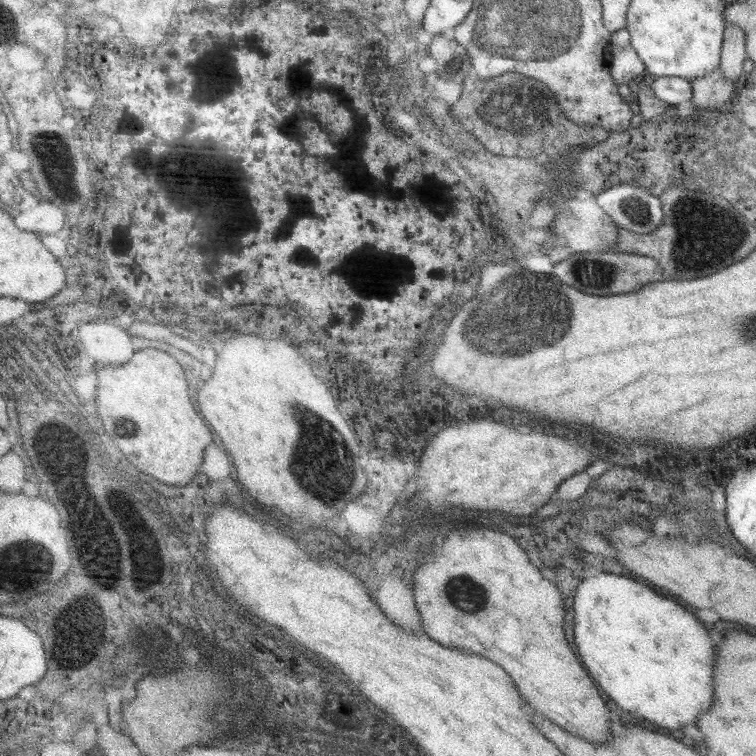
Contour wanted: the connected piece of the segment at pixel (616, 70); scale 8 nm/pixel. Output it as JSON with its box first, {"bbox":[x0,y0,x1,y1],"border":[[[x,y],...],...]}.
{"bbox":[609,46,645,85],"border":[[[611,46],[611,68],[609,75],[616,85],[627,84],[629,80],[639,80],[645,75],[644,64],[629,46],[616,48]]]}

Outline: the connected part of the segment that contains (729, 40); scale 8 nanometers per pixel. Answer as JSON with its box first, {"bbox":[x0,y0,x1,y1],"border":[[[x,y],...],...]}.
{"bbox":[718,23,745,80],"border":[[[727,23],[723,33],[718,66],[723,77],[733,80],[740,78],[743,74],[742,66],[745,59],[745,35],[739,26]]]}

